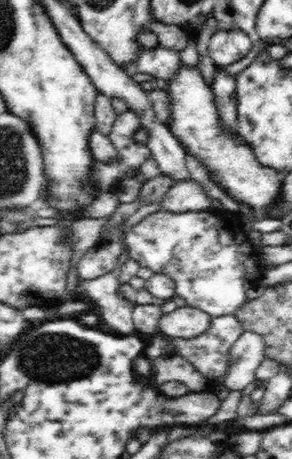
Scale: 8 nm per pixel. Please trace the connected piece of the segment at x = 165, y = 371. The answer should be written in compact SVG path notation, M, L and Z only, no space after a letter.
M168 354L152 361L153 373L152 384L155 387L161 384L179 381L184 383L190 392L207 392L207 378L205 378L195 367L179 355Z

